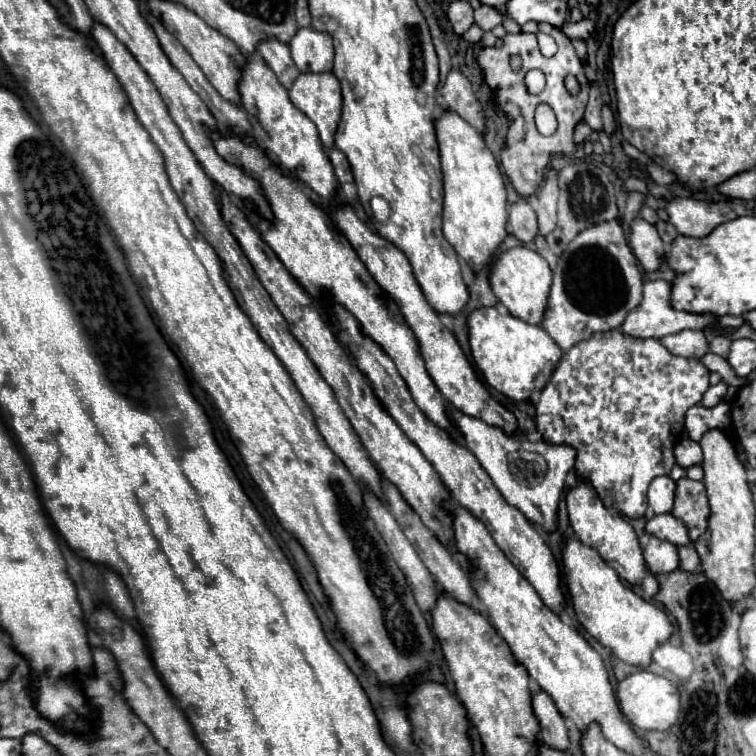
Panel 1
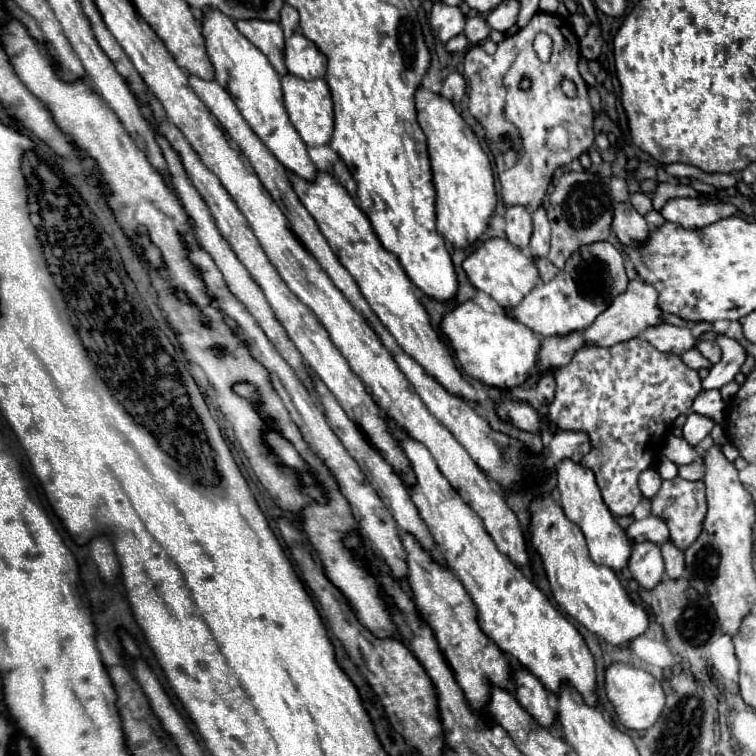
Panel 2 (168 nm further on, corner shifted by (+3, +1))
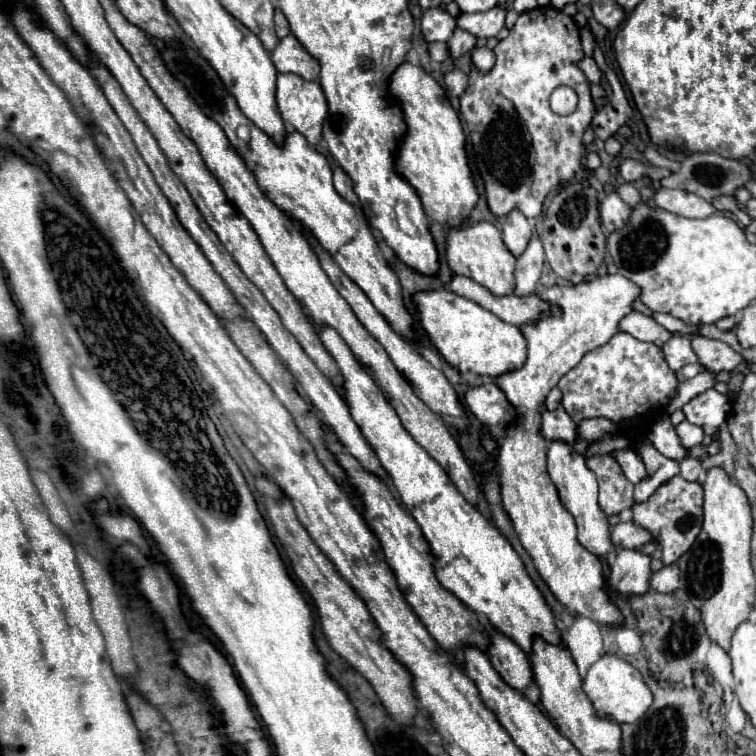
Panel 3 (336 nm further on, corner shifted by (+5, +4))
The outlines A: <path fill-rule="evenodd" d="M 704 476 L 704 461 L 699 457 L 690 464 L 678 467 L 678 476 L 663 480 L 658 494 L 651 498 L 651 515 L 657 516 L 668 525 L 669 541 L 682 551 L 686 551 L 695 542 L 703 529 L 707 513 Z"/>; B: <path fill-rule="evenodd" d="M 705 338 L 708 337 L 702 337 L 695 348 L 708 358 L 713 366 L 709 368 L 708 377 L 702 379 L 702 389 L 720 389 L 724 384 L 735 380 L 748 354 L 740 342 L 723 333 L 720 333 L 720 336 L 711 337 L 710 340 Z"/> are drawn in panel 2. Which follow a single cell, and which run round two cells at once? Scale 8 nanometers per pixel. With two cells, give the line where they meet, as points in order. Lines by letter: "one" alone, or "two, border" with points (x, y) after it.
A: two, border (678, 476), (685, 479), (699, 479), (702, 481)
B: two, border (714, 337), (721, 356), (713, 364)

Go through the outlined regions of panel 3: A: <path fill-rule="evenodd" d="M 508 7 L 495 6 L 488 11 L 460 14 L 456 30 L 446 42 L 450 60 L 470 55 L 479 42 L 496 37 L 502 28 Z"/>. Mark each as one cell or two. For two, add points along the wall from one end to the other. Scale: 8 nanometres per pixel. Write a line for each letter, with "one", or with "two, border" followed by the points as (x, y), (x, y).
A: two, border (457, 28), (467, 30), (479, 41)

